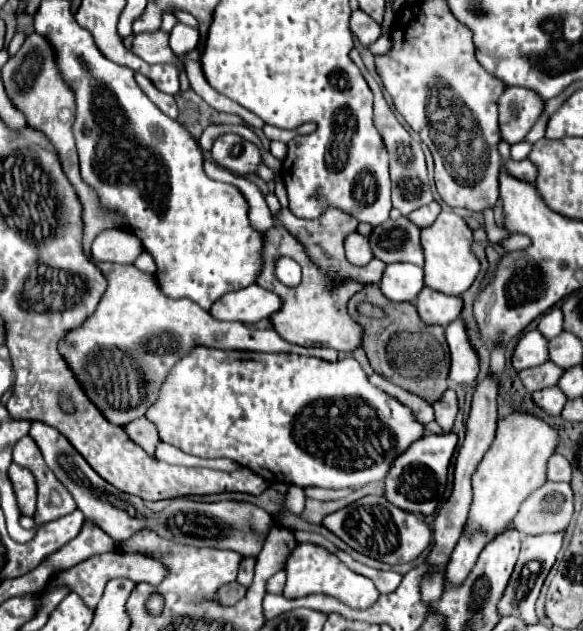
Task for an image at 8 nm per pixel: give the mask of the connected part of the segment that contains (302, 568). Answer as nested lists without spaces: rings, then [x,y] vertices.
[[[295,543],[295,547],[291,549],[287,557],[285,573],[287,573],[287,585],[285,585],[283,595],[287,599],[323,593],[323,595],[339,599],[351,609],[369,609],[381,595],[369,577],[363,577],[351,571],[335,553],[327,551],[321,545],[313,545],[313,543]]]

